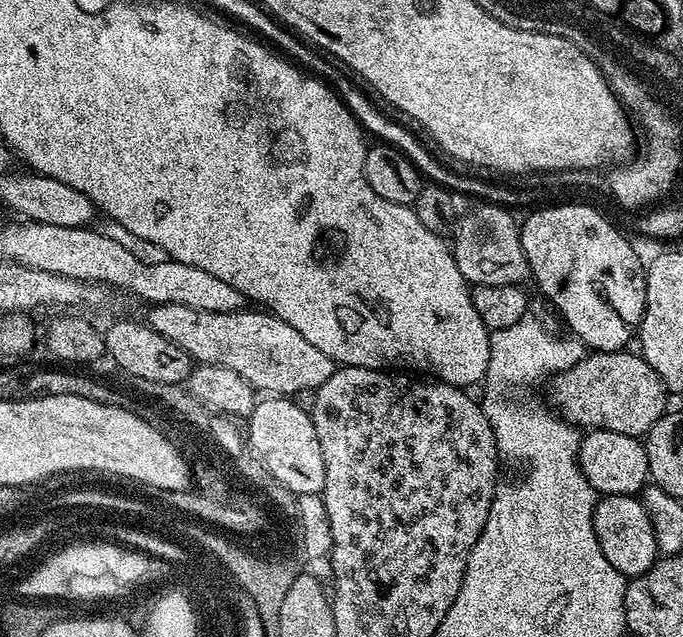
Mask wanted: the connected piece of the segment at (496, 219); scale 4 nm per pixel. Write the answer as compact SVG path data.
M480 202L473 212L468 212L456 228L456 241L451 241L452 257L462 270L469 285L485 284L502 286L503 284L523 285L529 279L526 254L520 241L520 224L511 216L507 207L497 203Z

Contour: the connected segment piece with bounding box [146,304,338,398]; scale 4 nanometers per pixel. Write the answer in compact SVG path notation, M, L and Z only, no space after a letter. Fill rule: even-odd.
M153 304L147 310L148 327L162 338L174 342L174 346L191 356L193 361L226 366L226 370L242 374L242 378L246 378L260 394L291 398L298 390L320 388L338 367L336 361L322 354L322 350L306 342L294 326L282 322L267 310L214 314L210 310L190 310L190 306L173 304Z

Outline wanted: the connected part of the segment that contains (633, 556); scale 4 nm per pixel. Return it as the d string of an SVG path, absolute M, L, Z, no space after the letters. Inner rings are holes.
M601 495L592 515L592 525L598 546L602 546L602 554L606 554L606 562L610 562L610 566L614 566L614 570L621 572L624 577L641 576L655 566L658 559L656 535L643 499Z

